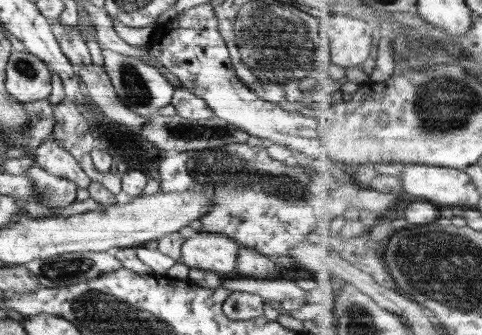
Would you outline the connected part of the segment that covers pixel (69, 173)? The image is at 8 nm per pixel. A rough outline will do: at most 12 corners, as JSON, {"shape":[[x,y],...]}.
{"shape":[[56,138],[33,153],[49,174],[74,182],[79,191],[93,180]]}

